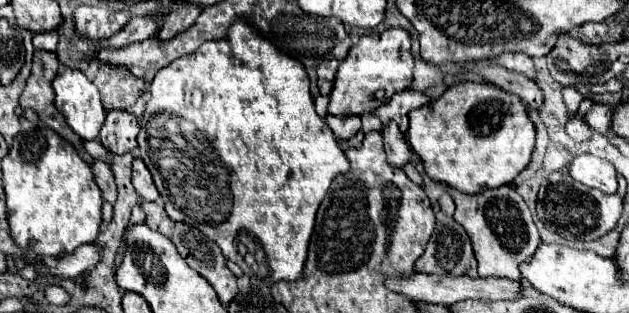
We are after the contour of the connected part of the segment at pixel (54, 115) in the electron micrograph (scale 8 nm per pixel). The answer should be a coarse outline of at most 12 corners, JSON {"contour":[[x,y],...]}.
{"contour":[[34,53],[32,75],[20,97],[22,109],[70,141],[80,157],[92,165],[80,135],[66,127],[54,107],[52,81],[58,57]]}

